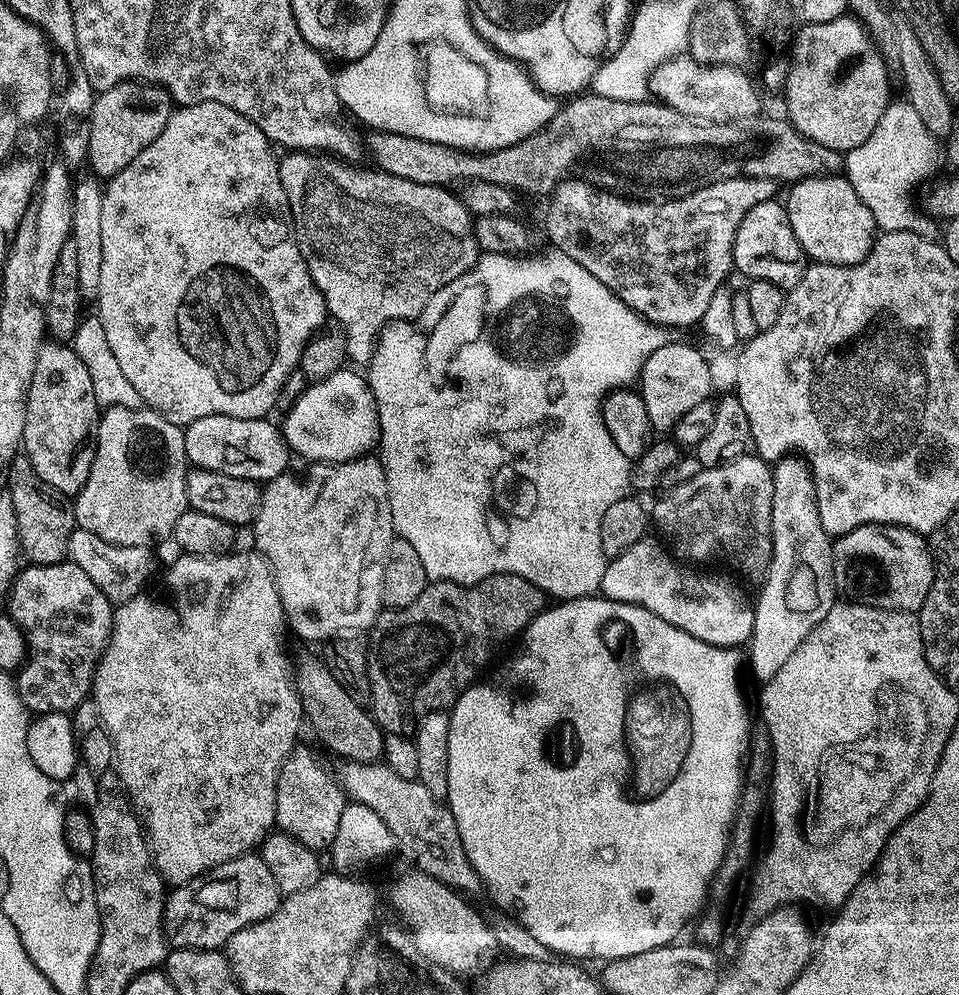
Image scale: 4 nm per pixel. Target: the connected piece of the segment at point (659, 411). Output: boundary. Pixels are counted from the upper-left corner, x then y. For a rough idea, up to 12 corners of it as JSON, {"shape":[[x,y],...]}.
{"shape":[[663,344],[638,391],[657,433],[708,400],[712,372],[692,344]]}

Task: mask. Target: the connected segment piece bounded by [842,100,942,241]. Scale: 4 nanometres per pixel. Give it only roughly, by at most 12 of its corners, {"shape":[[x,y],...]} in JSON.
{"shape":[[891,101],[842,170],[886,232],[937,241],[908,186],[934,168],[936,138]]}

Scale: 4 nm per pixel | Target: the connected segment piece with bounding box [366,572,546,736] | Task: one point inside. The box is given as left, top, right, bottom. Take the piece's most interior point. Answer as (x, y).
(421, 658)

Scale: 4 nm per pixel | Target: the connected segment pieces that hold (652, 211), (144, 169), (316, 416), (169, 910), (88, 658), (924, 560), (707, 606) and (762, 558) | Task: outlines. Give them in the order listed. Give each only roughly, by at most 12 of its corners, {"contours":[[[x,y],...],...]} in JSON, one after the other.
{"contours":[[[564,180],[559,255],[649,324],[699,325],[777,181],[652,203]],[[186,104],[94,314],[162,418],[265,419],[329,319],[272,141]],[[351,367],[283,413],[289,449],[345,464],[380,443],[367,379]],[[259,854],[173,887],[172,948],[220,950],[274,914],[282,893]],[[82,566],[21,567],[7,615],[29,713],[75,713],[114,605]],[[867,524],[832,540],[832,581],[854,604],[919,613],[929,541]],[[645,538],[600,592],[719,648],[756,613],[731,575],[695,572]],[[749,454],[667,489],[650,520],[688,562],[760,578],[772,468]]]}

